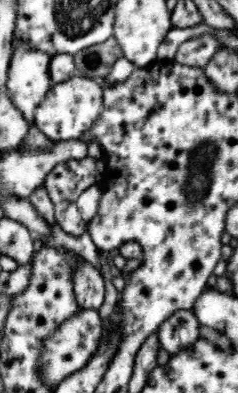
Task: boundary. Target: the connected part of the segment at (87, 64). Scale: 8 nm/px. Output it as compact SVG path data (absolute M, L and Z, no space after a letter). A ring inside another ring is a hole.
M114 37L73 55L77 76L85 78L103 78L111 72L113 64L122 57L122 51Z

